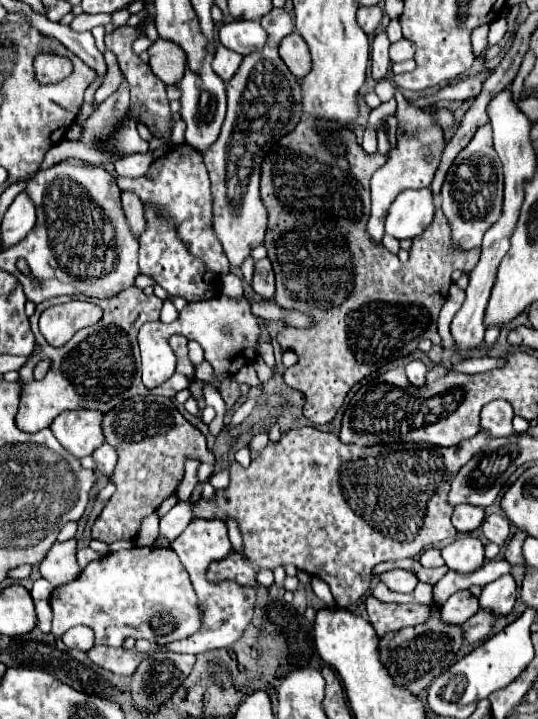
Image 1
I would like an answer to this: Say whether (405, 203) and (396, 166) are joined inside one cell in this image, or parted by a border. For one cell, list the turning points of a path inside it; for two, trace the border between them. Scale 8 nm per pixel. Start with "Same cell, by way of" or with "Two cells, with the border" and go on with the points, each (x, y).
Two cells, with the border (385, 235), (385, 221), (392, 202), (406, 190), (419, 190), (430, 187)

